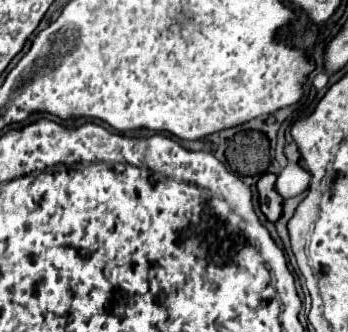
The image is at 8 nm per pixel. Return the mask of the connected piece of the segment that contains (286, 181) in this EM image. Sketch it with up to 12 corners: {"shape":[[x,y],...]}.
{"shape":[[287,164],[275,190],[283,200],[305,192],[311,176],[297,164]]}

